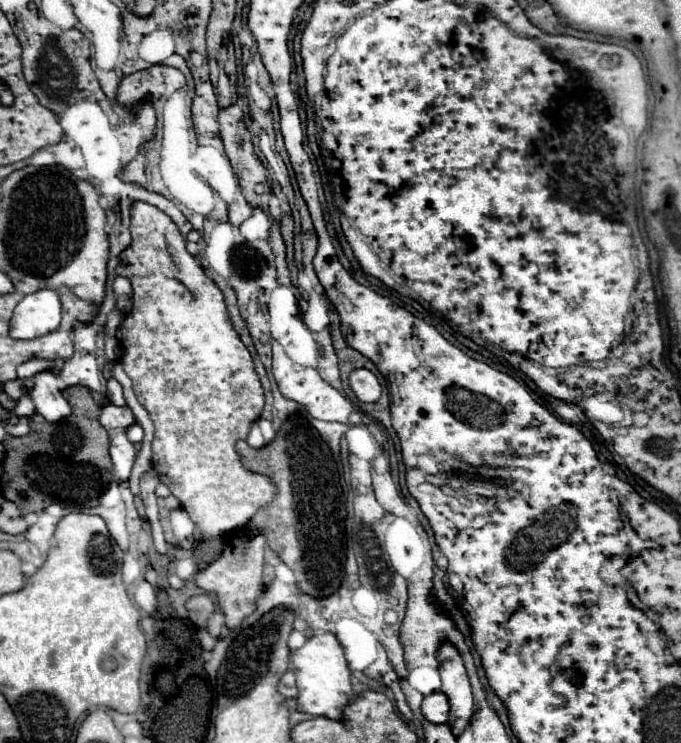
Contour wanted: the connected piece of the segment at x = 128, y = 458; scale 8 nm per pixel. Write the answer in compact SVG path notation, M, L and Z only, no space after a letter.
M125 432L111 438L109 454L111 454L111 460L113 460L113 472L115 472L117 480L125 482L129 478L129 474L131 474L131 468L133 468L135 456L137 456L135 446L127 440Z

